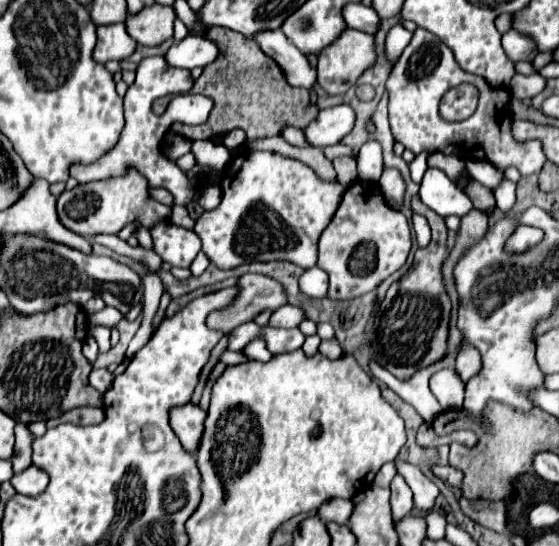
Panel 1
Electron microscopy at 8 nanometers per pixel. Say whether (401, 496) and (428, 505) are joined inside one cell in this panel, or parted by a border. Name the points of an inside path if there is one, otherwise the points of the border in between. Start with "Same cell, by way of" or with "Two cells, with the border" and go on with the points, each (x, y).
Two cells, with the border (398, 474), (404, 477), (406, 483), (408, 483), (408, 487), (410, 487), (410, 489), (412, 490), (415, 511)

